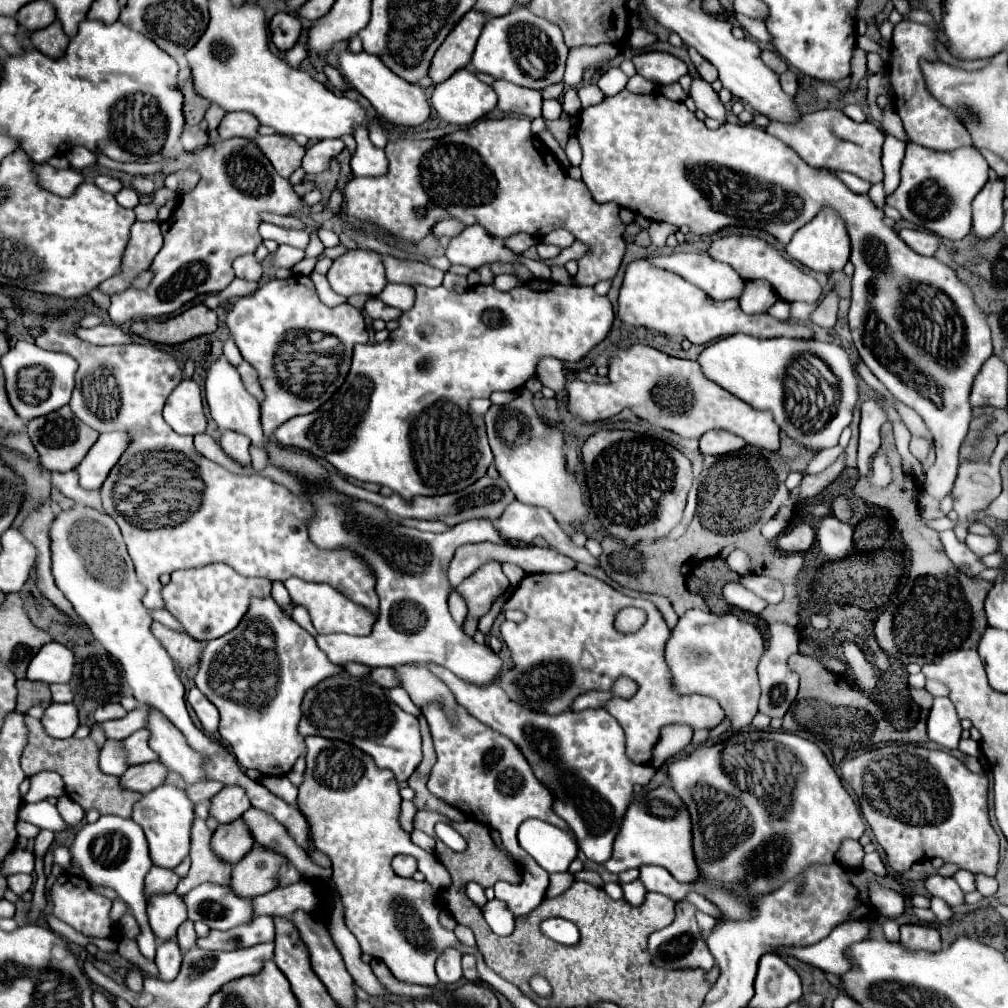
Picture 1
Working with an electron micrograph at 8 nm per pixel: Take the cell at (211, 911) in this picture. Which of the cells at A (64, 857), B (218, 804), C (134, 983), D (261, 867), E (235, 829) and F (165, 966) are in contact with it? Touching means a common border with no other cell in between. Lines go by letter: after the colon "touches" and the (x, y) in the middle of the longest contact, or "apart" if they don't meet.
A: apart
B: apart
C: apart
D: touches (236, 894)
E: apart
F: apart

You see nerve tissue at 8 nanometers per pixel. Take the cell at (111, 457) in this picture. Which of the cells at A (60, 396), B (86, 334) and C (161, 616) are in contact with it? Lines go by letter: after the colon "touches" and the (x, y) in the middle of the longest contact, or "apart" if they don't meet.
A: apart
B: apart
C: apart

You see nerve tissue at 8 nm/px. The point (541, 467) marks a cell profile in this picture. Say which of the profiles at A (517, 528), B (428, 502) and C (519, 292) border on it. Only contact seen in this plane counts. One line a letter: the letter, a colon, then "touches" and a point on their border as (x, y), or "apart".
A: touches (542, 507)
B: touches (508, 486)
C: touches (487, 440)

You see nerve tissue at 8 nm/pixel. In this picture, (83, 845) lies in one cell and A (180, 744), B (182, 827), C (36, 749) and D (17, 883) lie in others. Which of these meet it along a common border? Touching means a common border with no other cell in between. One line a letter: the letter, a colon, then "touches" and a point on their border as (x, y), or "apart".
A: apart
B: touches (145, 838)
C: touches (116, 815)
D: apart

